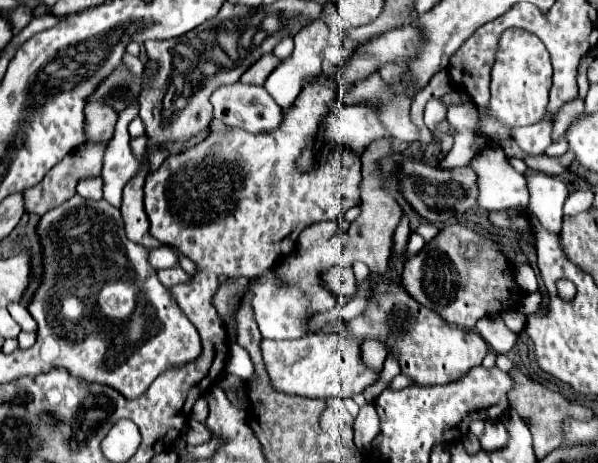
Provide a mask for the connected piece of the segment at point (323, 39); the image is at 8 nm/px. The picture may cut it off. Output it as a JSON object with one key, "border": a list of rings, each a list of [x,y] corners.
{"border":[[[313,21],[313,23],[307,23],[303,27],[303,31],[299,31],[295,35],[295,51],[291,53],[291,57],[287,57],[279,69],[275,69],[271,73],[271,77],[265,81],[265,89],[271,91],[271,97],[283,107],[293,107],[297,95],[301,93],[301,81],[305,75],[315,75],[321,71],[321,51],[327,47],[327,37],[329,37],[329,29],[323,21]]]}

